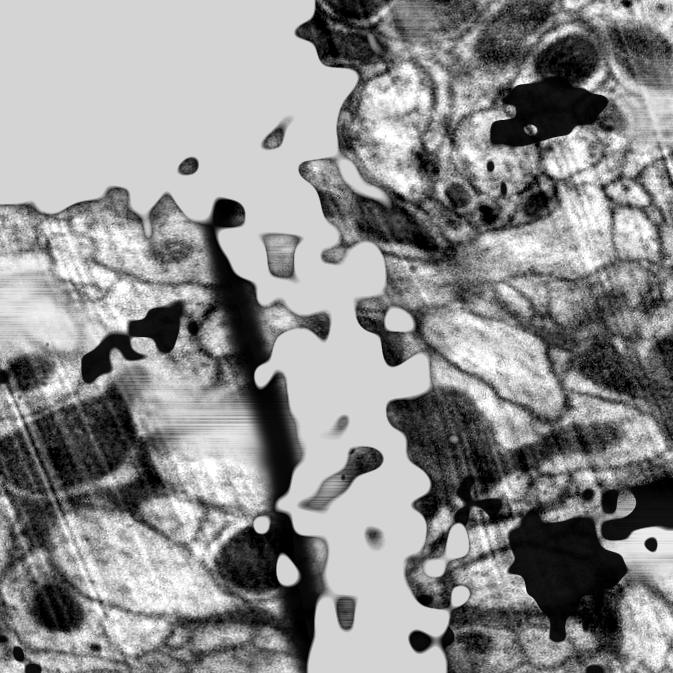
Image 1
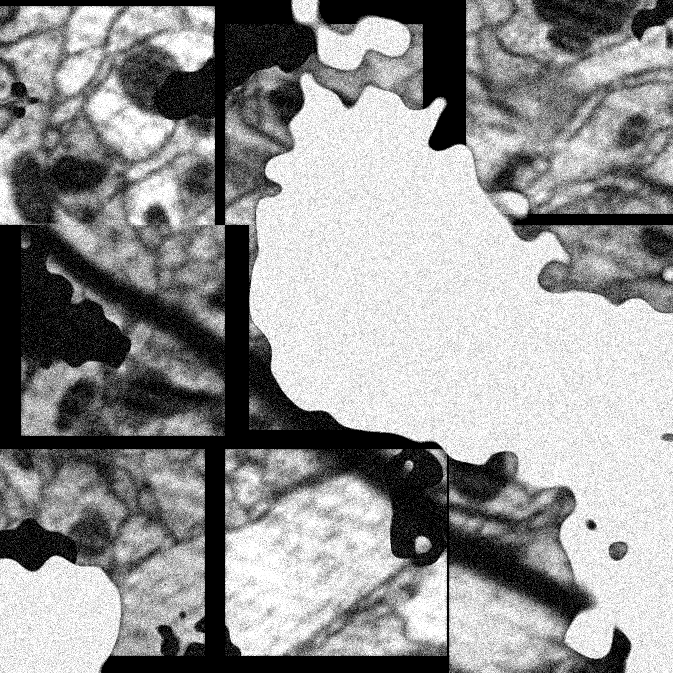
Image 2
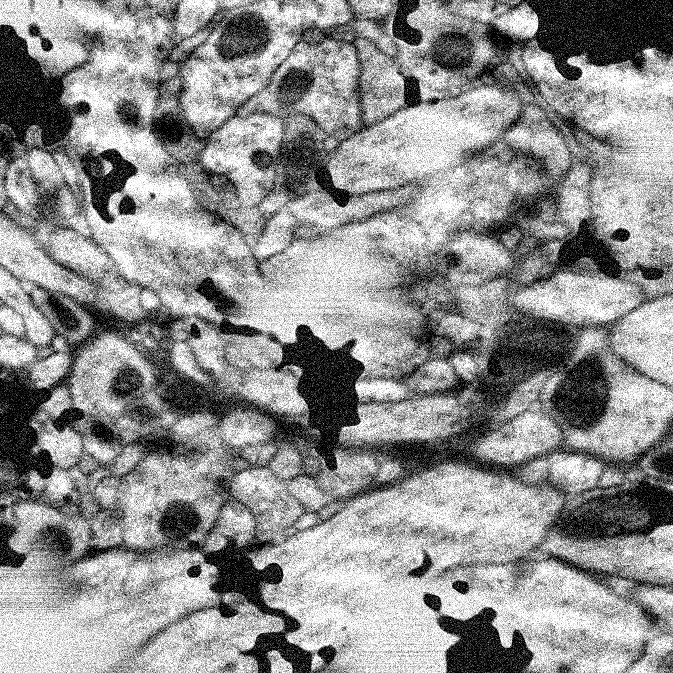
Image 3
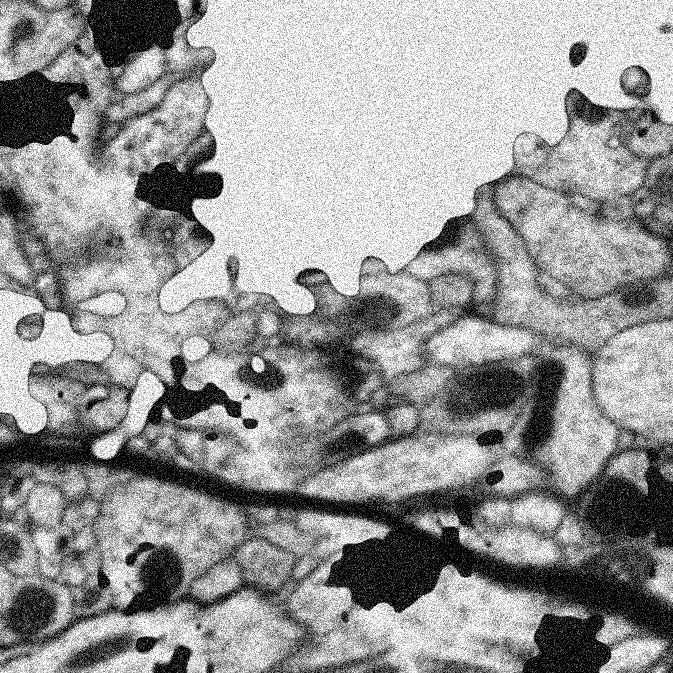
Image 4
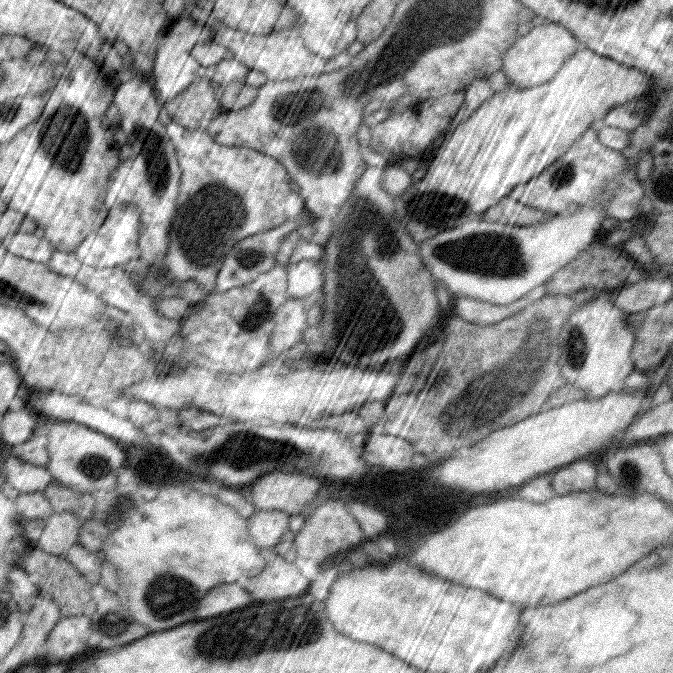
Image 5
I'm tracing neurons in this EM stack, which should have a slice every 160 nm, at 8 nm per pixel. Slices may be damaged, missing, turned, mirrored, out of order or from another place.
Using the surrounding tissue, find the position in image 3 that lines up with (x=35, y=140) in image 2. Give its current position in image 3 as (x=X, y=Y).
(x=137, y=86)

